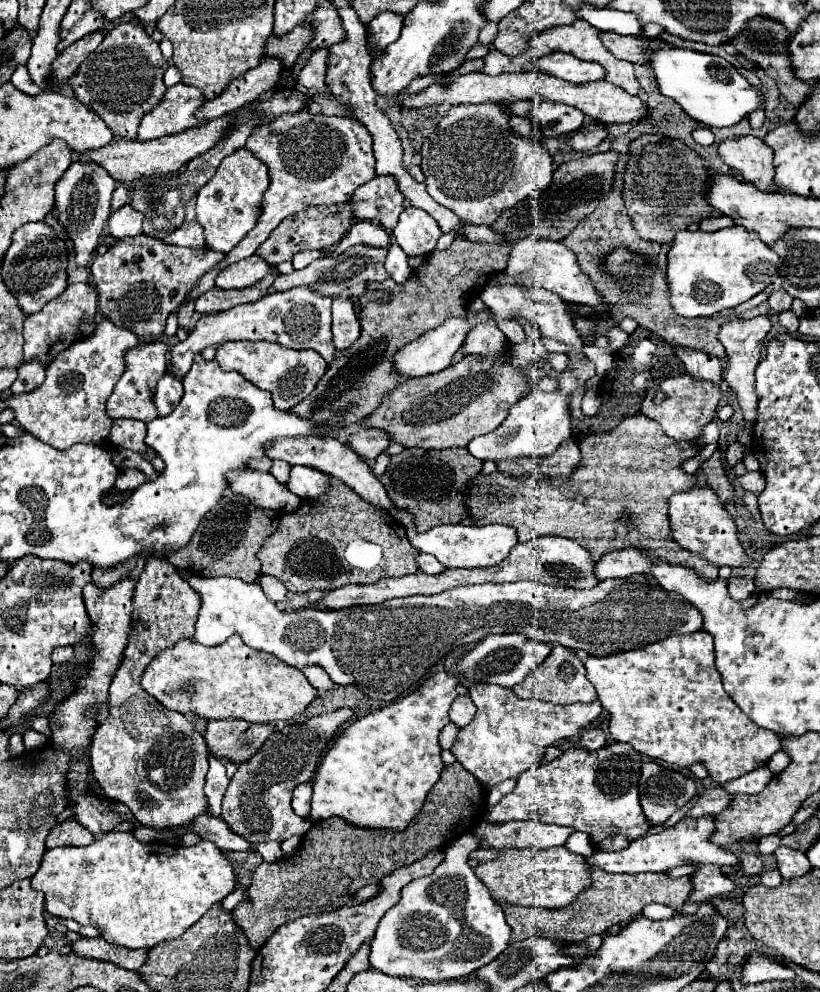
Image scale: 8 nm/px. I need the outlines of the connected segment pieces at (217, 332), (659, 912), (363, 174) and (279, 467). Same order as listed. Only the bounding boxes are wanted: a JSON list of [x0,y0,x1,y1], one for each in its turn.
[[172,287,334,377],[642,903,674,920],[184,111,376,303],[270,461,290,483]]

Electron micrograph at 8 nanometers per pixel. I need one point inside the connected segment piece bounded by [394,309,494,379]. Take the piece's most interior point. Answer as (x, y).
(432, 352)

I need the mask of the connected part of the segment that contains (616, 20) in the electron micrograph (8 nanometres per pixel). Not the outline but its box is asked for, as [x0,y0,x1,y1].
[578,5,644,37]

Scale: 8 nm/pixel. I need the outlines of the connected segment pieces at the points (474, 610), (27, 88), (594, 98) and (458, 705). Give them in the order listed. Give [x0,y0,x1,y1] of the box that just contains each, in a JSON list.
[[184,573,702,703],[10,65,42,95],[400,73,648,125],[450,695,476,727]]

